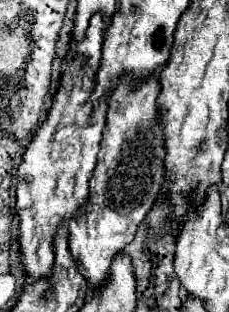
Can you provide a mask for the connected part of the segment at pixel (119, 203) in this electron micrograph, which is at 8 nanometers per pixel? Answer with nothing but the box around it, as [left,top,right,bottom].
[67,75,165,289]

